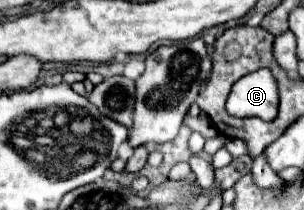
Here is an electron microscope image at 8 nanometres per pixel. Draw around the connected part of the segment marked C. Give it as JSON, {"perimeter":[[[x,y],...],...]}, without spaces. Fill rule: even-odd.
{"perimeter":[[[270,69],[248,73],[232,87],[226,109],[234,117],[262,117],[272,121],[278,113],[277,87]]]}

